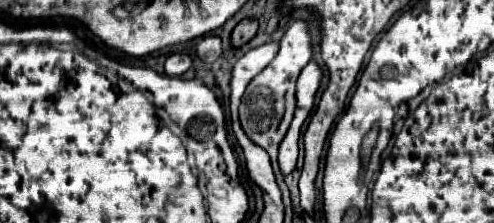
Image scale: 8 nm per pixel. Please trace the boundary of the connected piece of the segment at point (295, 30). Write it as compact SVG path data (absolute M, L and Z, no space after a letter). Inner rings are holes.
M298 19L286 29L280 41L280 51L270 63L270 67L266 67L266 71L256 75L256 79L248 85L242 97L242 105L240 105L242 129L246 131L246 135L250 135L250 139L254 139L254 143L258 143L260 147L268 151L268 155L272 157L274 171L280 171L278 161L276 161L278 145L284 139L284 133L288 129L288 125L282 121L286 113L286 91L296 83L300 71L306 67L310 59L312 59L312 39L308 35L308 23Z

